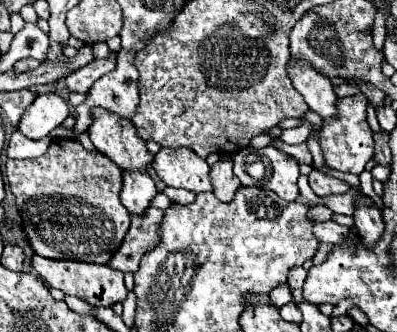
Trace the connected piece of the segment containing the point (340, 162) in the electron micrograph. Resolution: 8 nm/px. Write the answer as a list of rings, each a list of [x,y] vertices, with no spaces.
[[[354,95],[354,97],[344,97],[338,101],[338,117],[330,119],[324,123],[320,129],[320,147],[324,153],[326,163],[332,169],[338,171],[348,171],[354,175],[360,175],[364,171],[364,165],[372,159],[374,155],[374,141],[372,141],[372,129],[366,121],[366,105],[368,99],[364,95]]]

